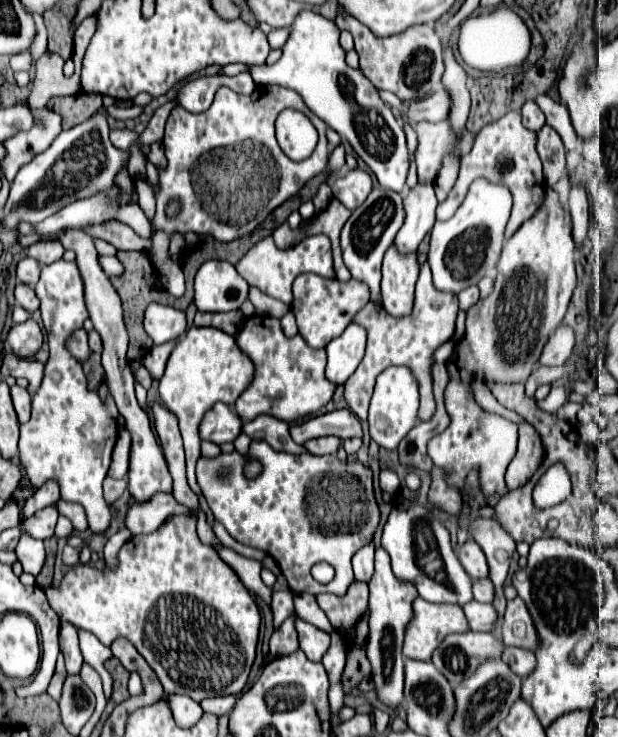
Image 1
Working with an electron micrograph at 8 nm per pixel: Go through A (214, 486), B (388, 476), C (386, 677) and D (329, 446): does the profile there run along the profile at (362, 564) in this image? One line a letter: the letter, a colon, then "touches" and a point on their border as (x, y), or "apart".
A: touches (353, 557)
B: apart
C: touches (374, 566)
D: apart

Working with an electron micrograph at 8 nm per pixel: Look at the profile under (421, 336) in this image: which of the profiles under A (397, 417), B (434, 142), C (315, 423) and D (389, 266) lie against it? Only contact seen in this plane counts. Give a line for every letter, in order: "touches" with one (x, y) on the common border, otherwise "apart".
A: touches (411, 374)
B: apart
C: touches (353, 413)
D: touches (412, 301)

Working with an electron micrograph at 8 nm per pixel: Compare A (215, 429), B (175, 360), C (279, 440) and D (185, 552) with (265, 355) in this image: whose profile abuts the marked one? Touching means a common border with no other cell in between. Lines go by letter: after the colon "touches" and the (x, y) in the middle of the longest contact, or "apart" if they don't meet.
A: touches (237, 414)
B: touches (252, 365)
C: touches (267, 414)
D: apart

